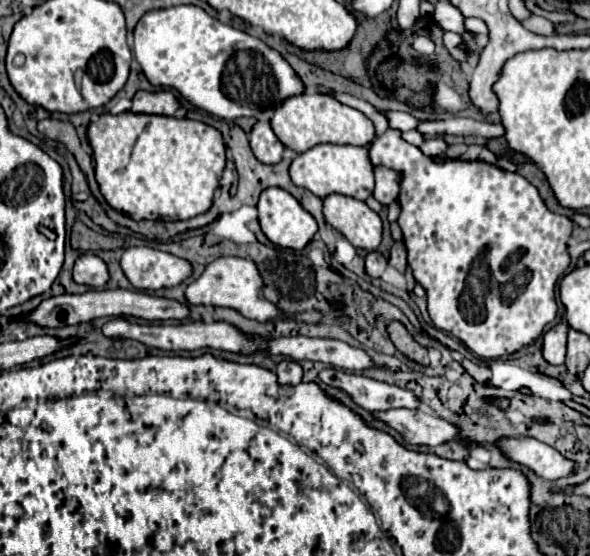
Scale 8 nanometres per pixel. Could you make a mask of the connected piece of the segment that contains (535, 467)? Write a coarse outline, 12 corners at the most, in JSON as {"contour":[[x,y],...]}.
{"contour":[[500,438],[510,462],[548,482],[570,476],[572,460],[534,438]]}

